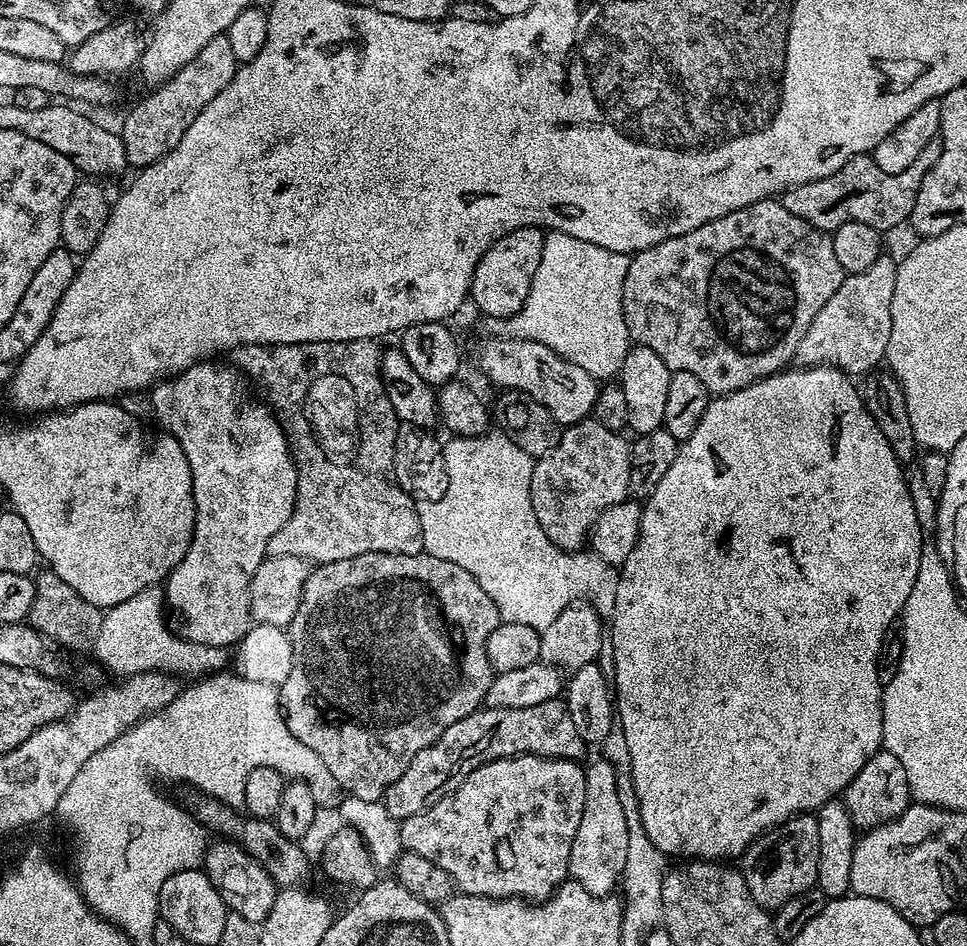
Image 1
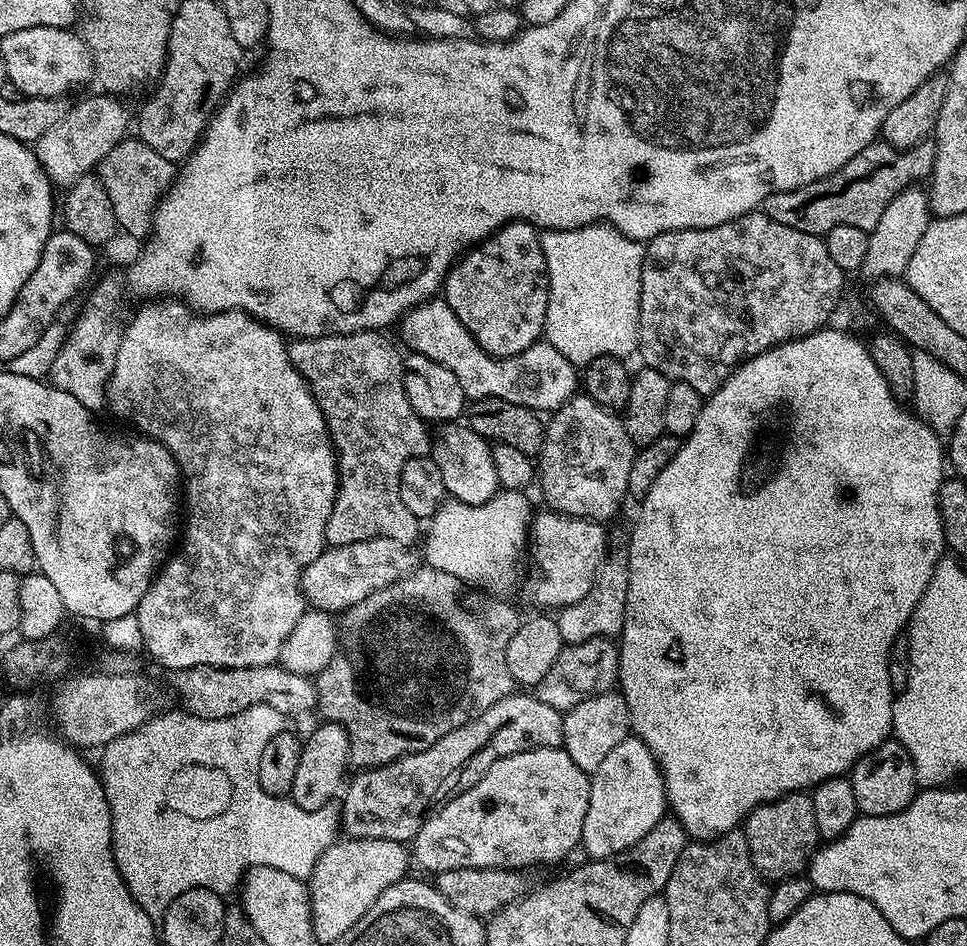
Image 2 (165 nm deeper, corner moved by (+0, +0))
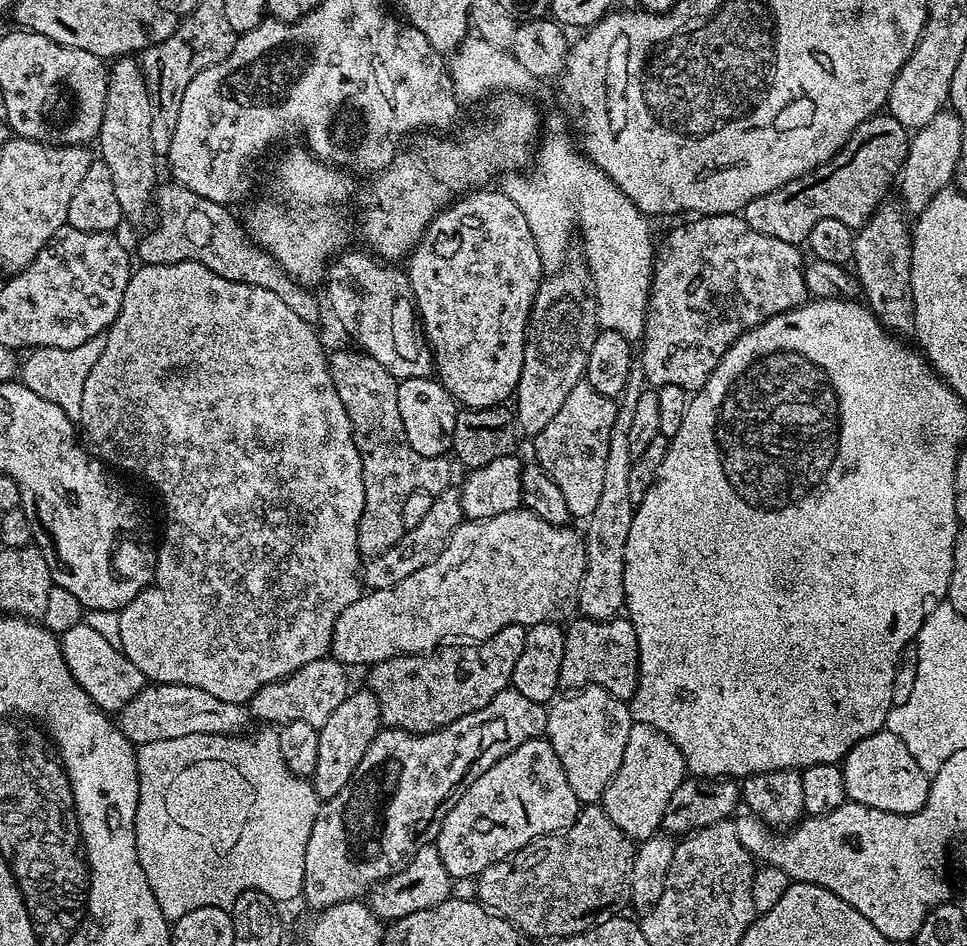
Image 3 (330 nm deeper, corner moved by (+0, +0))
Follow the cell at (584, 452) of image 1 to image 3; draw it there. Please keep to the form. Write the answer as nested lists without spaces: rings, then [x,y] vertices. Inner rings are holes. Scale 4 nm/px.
[[[582,382],[570,390],[566,402],[558,409],[558,414],[546,422],[546,426],[534,437],[536,444],[535,463],[539,464],[562,490],[566,498],[569,517],[587,521],[598,507],[598,497],[602,495],[602,478],[606,475],[606,454],[610,450],[610,430],[616,421],[616,400],[598,394],[587,382]]]

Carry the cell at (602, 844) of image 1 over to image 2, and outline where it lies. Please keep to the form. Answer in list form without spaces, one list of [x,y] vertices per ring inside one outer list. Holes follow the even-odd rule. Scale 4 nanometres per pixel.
[[[629,735],[626,739],[624,739],[622,742],[618,742],[618,746],[614,746],[614,750],[610,750],[606,754],[606,758],[604,761],[601,762],[598,766],[598,770],[594,770],[592,773],[590,773],[590,779],[592,781],[592,785],[590,786],[590,806],[586,806],[586,822],[582,826],[582,838],[580,839],[583,851],[588,851],[587,854],[591,859],[593,860],[605,860],[608,856],[617,856],[620,852],[626,852],[628,851],[628,848],[630,846],[634,846],[634,842],[638,842],[642,838],[646,838],[646,834],[650,834],[650,830],[654,830],[654,826],[658,826],[658,822],[662,819],[664,815],[666,815],[666,801],[664,799],[664,775],[660,773],[660,767],[656,764],[656,759],[653,758],[651,750],[646,746],[646,742],[642,742],[637,738],[637,736]]]

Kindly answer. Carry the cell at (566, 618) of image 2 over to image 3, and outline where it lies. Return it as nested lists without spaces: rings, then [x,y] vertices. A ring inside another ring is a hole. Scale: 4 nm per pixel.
[[[634,366],[630,370],[630,378],[626,382],[626,390],[619,397],[616,409],[616,421],[610,430],[610,450],[606,454],[606,475],[602,478],[602,495],[598,497],[598,507],[594,514],[588,517],[586,527],[588,532],[583,533],[584,549],[586,550],[586,570],[582,574],[580,587],[580,603],[578,612],[581,617],[589,620],[615,620],[621,615],[624,608],[624,555],[626,554],[626,534],[630,534],[630,522],[634,518],[636,509],[630,502],[629,479],[630,466],[634,457],[630,454],[630,422],[634,409],[638,406],[638,398],[646,391],[644,370]]]

